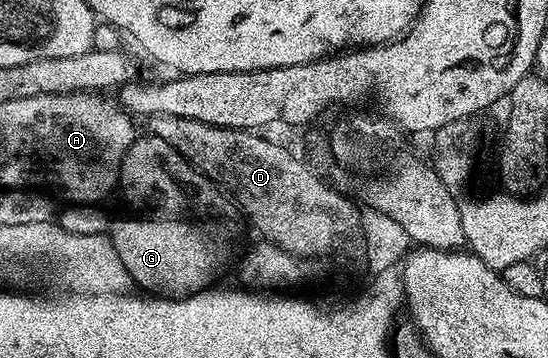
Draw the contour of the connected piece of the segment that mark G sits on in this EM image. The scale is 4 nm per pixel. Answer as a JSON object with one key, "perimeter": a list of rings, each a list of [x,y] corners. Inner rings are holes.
{"perimeter":[[[152,134],[138,135],[121,163],[119,184],[122,189],[125,187],[129,216],[109,220],[101,206],[74,204],[60,213],[59,223],[63,230],[71,234],[104,236],[107,233],[119,258],[123,258],[123,266],[127,266],[127,274],[131,274],[142,290],[167,300],[182,300],[184,296],[206,291],[216,281],[213,279],[232,262],[233,255],[235,260],[243,225],[236,203],[198,168],[184,160],[170,144],[163,142],[163,138]]]}

